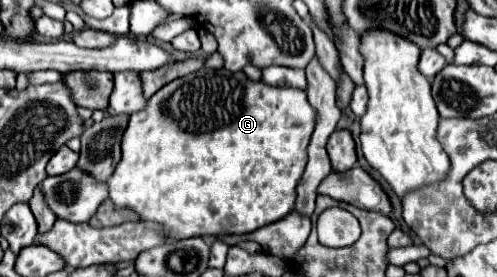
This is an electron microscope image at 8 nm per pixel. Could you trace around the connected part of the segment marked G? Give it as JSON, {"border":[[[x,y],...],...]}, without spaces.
{"border":[[[200,68],[198,72],[192,72],[184,78],[176,78],[164,88],[160,88],[146,104],[144,110],[134,112],[130,116],[128,128],[124,130],[122,136],[122,158],[114,170],[114,174],[108,180],[108,194],[110,200],[114,202],[116,208],[128,208],[140,216],[140,222],[154,222],[160,224],[166,238],[170,240],[182,240],[182,238],[218,238],[218,236],[242,236],[248,232],[254,232],[266,224],[278,222],[284,218],[288,212],[292,212],[294,202],[296,202],[296,186],[300,184],[300,178],[306,168],[306,148],[310,142],[310,134],[314,130],[314,108],[308,104],[306,92],[296,90],[296,88],[274,88],[266,86],[264,82],[250,82],[244,72],[230,72],[226,68],[214,70],[214,68]]]}

